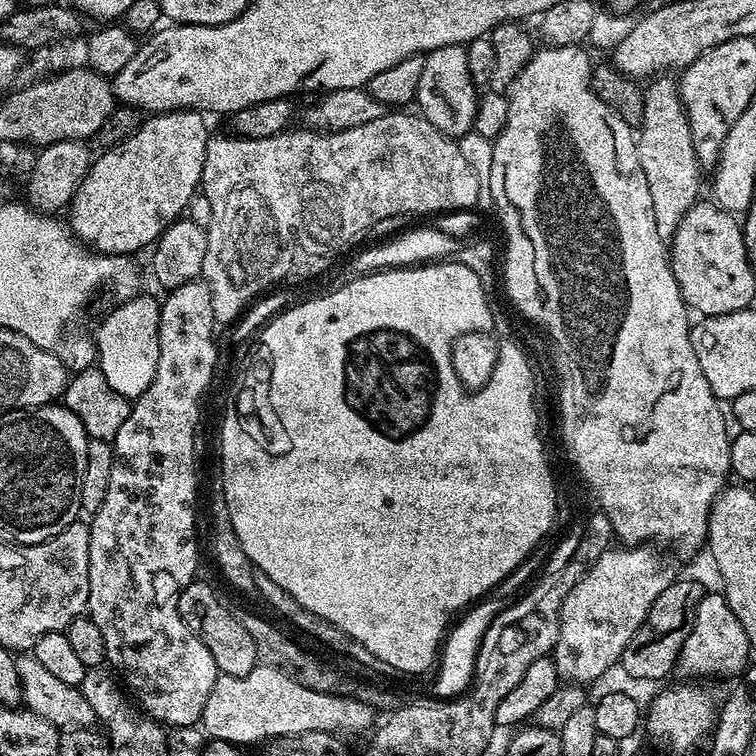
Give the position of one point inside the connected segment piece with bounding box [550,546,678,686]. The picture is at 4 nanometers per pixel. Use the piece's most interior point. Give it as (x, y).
(607, 606)

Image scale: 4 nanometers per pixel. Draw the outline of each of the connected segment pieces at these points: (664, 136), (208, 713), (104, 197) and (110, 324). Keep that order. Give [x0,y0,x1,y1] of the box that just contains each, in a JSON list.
[[638,78,702,238],[202,666,374,746],[70,110,210,257],[94,294,159,398]]

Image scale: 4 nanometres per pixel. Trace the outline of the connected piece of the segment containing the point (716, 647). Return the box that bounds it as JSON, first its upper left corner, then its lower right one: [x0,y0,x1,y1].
[674,590,754,682]

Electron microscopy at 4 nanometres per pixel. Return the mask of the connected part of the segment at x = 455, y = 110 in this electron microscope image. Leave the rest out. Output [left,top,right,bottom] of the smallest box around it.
[414,45,478,138]

